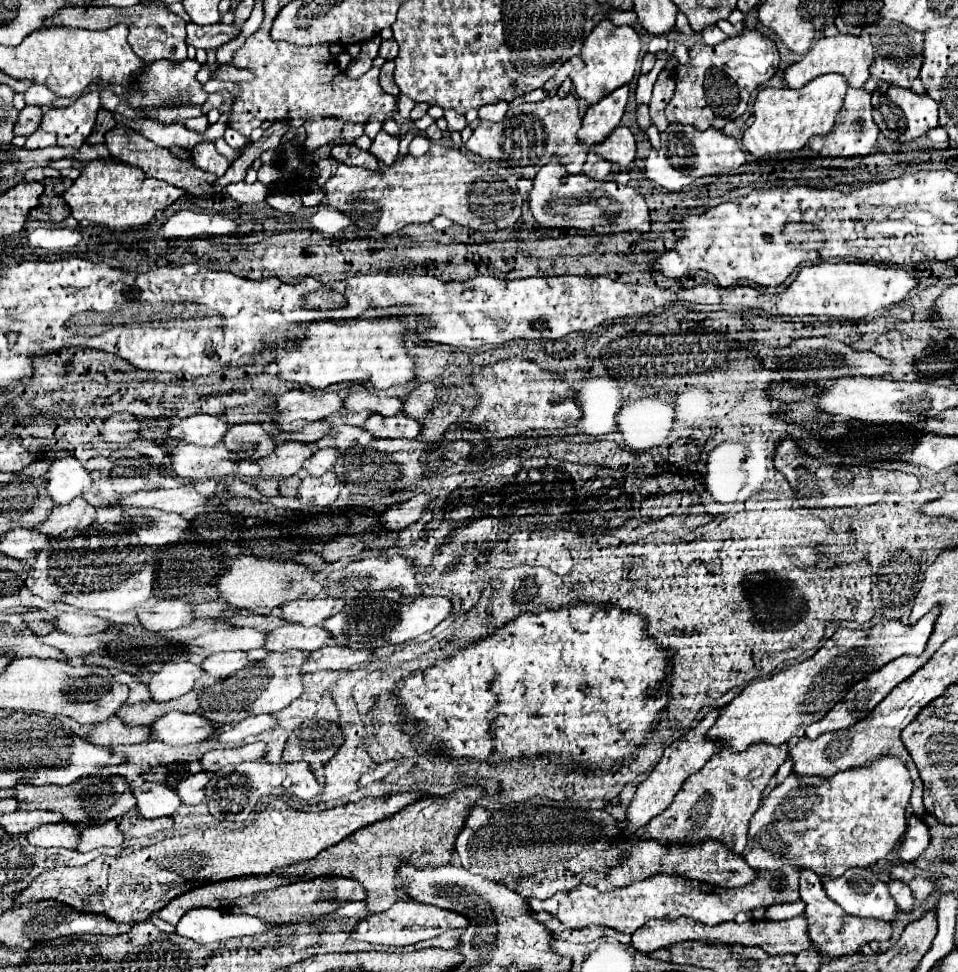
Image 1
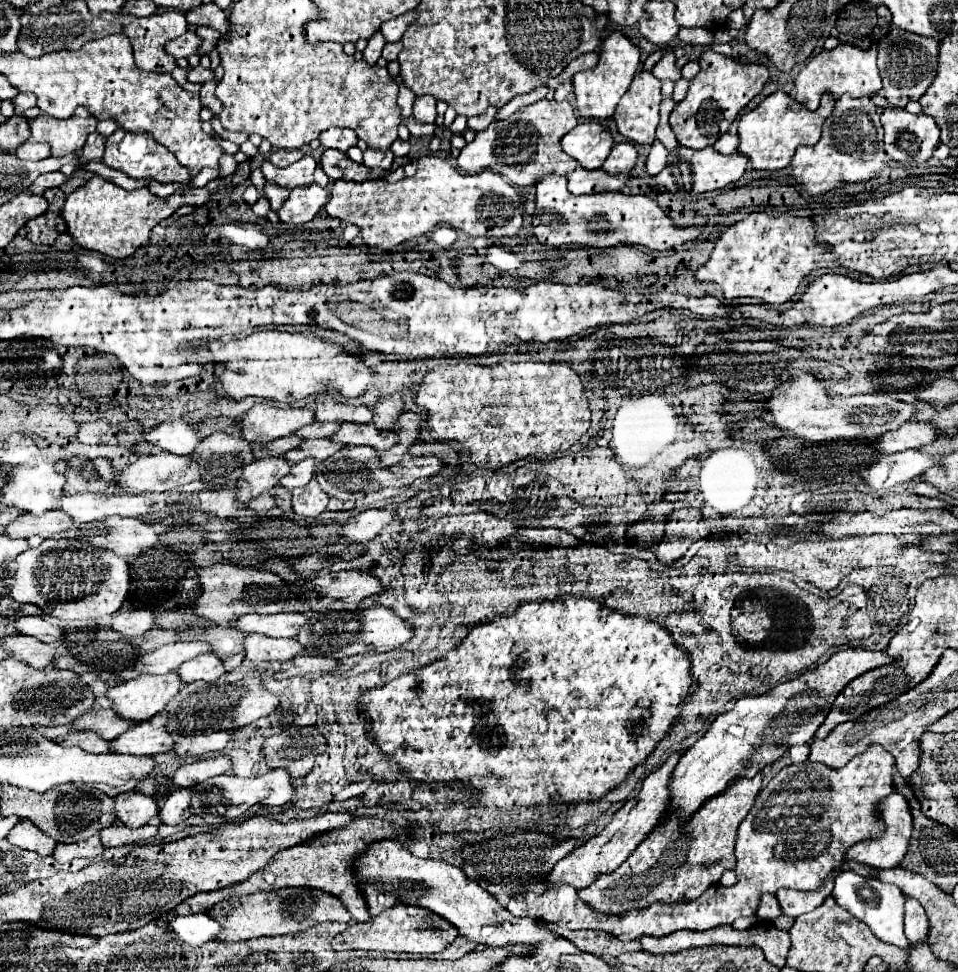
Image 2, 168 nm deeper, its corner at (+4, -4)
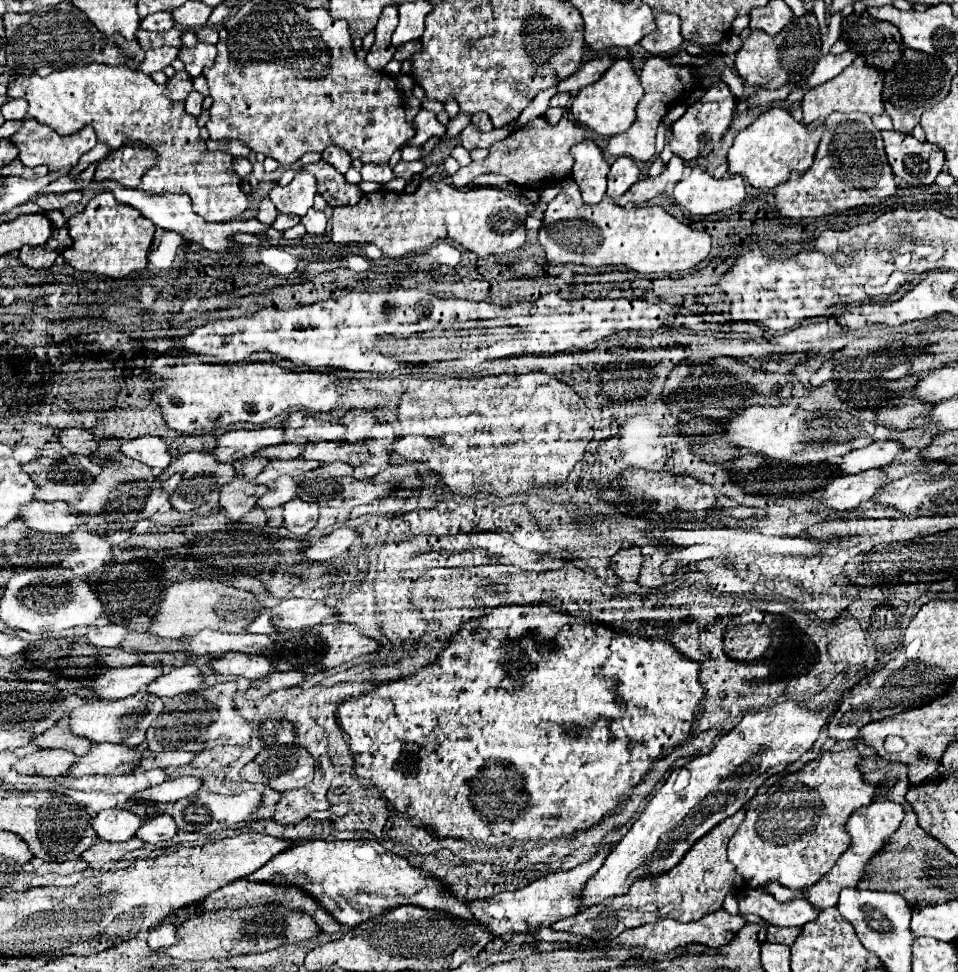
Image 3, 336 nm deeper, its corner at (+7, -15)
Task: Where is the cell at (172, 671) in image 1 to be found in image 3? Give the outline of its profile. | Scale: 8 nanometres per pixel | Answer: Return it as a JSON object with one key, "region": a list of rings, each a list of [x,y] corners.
{"region":[[[138,692],[134,696],[122,698],[116,702],[104,702],[104,700],[94,698],[68,714],[70,732],[82,738],[88,738],[92,744],[110,742],[110,744],[122,744],[128,748],[136,748],[138,744],[144,742],[146,730],[150,728],[152,720],[162,712],[162,708],[164,708],[164,702],[158,696],[150,696],[146,692]]]}

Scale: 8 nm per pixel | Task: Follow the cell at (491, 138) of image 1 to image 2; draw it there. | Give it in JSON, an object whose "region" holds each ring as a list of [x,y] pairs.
{"region":[[[541,99],[539,103],[519,109],[509,119],[495,121],[485,131],[479,131],[475,139],[461,149],[461,155],[457,157],[457,167],[461,167],[469,175],[493,171],[505,175],[515,185],[533,185],[551,173],[567,177],[577,167],[577,161],[563,153],[561,137],[577,123],[579,121],[569,101],[557,103]]]}

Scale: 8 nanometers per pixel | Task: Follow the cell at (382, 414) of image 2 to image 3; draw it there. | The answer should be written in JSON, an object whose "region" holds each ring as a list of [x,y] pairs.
{"region":[[[350,410],[344,414],[344,418],[340,418],[340,424],[347,428],[341,440],[355,443],[364,440],[366,432],[376,424],[376,418],[370,410]]]}

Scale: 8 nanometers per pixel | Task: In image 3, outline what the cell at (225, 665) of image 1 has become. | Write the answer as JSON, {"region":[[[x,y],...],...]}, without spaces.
{"region":[[[184,664],[180,668],[172,668],[170,672],[158,676],[152,684],[148,684],[146,692],[156,694],[160,698],[172,698],[180,692],[190,692],[202,688],[202,676],[200,670],[192,664]]]}

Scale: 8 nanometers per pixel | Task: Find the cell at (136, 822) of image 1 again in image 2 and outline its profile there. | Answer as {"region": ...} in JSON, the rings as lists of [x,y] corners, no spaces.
{"region":[[[113,821],[107,829],[101,831],[101,843],[105,847],[120,847],[129,843],[129,827],[121,825],[121,821]]]}

